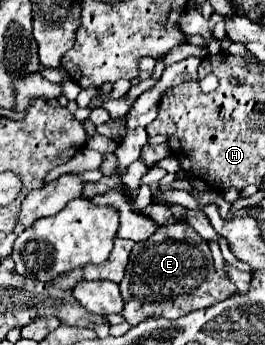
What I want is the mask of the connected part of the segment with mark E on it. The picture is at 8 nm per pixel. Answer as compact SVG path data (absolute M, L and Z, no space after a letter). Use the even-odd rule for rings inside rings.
M186 222L160 226L148 240L134 244L124 280L118 286L126 300L122 316L130 326L158 316L174 320L236 294L236 286L218 276L206 240L202 240Z

